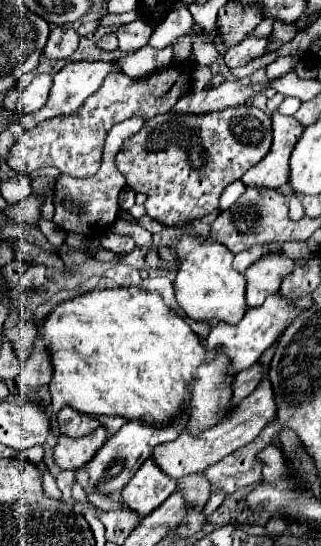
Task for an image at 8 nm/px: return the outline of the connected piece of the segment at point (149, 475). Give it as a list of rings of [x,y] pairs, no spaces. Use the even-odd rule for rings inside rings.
[[[147,460],[131,478],[131,482],[121,490],[121,496],[127,508],[143,518],[163,504],[173,494],[175,486],[175,480],[165,476],[153,460]]]

